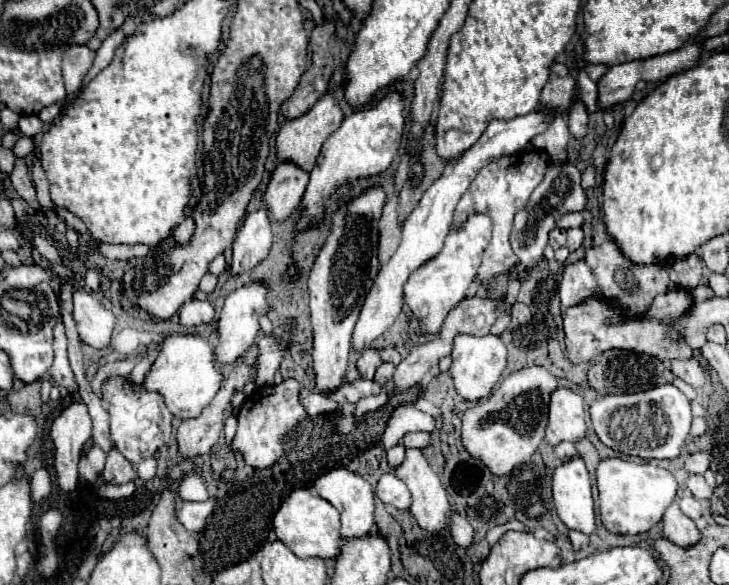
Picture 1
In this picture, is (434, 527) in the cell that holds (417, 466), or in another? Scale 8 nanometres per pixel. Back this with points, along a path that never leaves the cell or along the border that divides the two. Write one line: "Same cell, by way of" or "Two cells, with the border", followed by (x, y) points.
Same cell, by way of (434, 523)

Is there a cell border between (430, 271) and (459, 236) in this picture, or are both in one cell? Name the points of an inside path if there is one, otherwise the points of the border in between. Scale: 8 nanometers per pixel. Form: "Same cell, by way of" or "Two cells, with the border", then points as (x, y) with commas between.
Same cell, by way of (446, 254)

